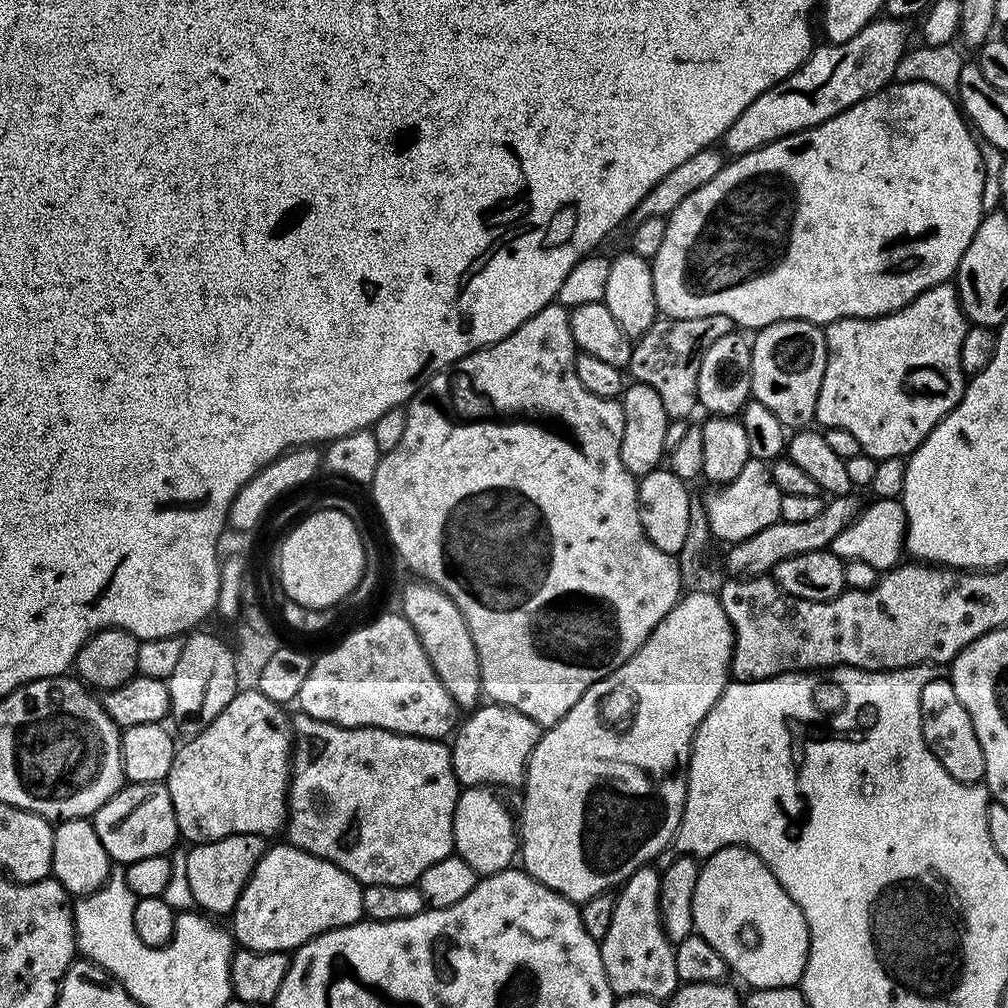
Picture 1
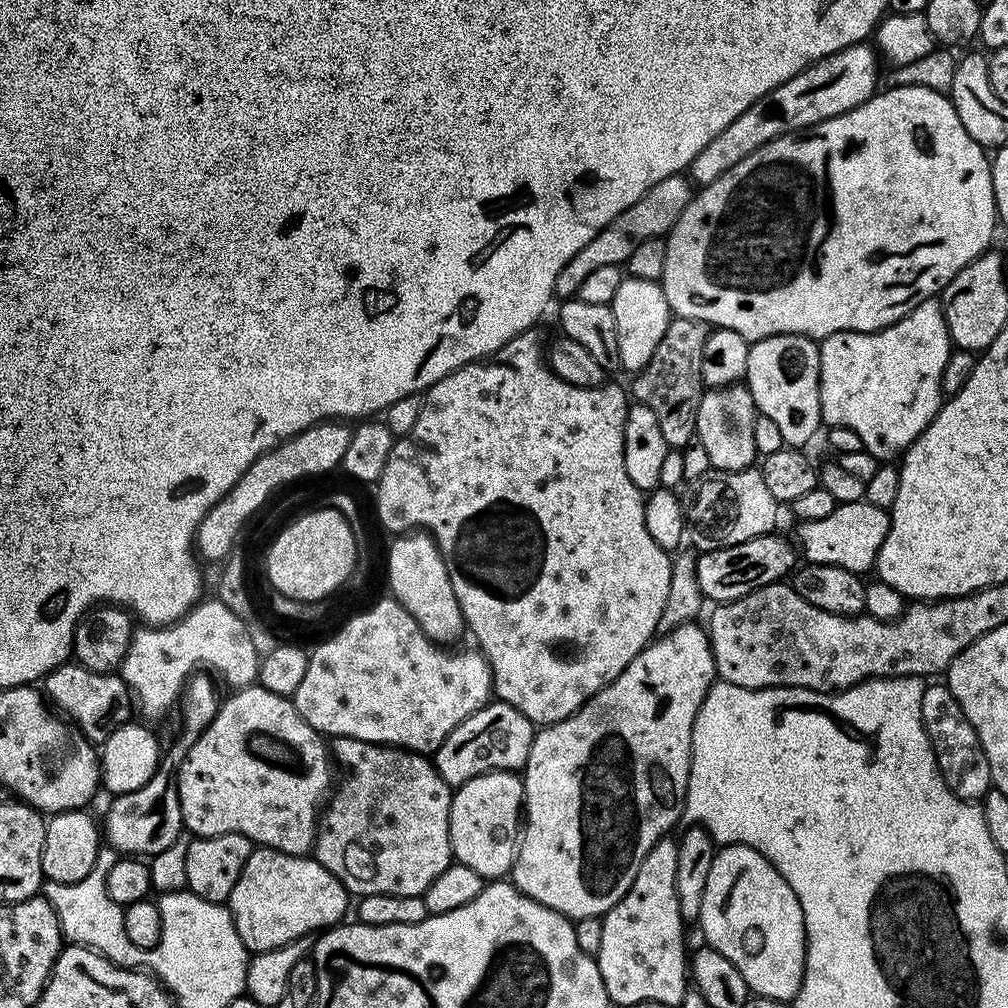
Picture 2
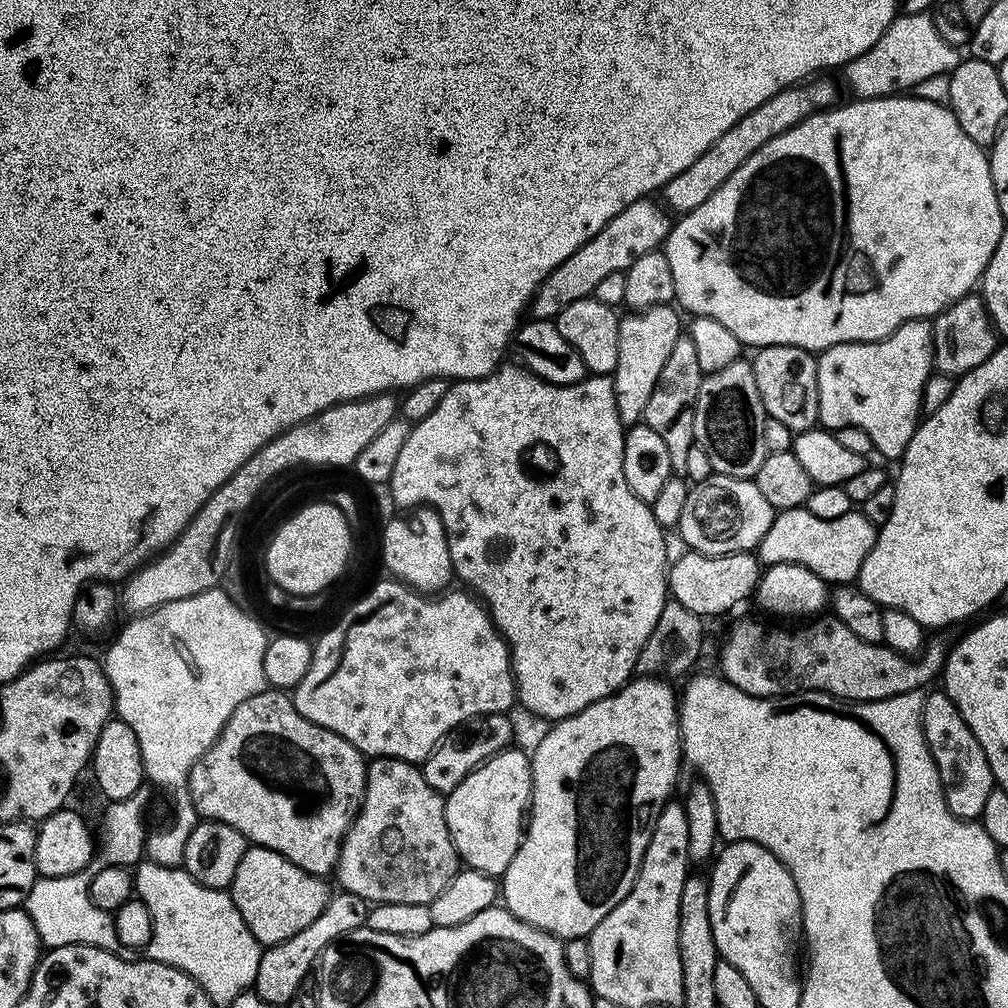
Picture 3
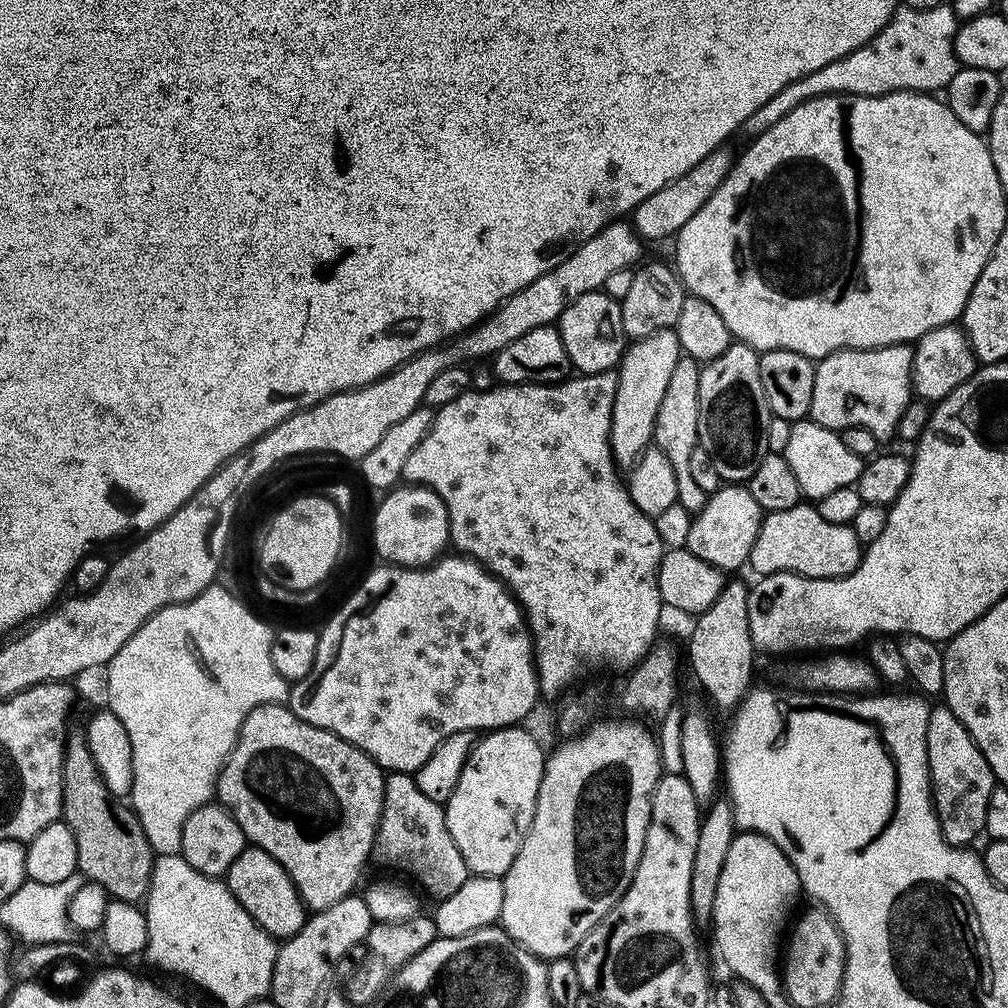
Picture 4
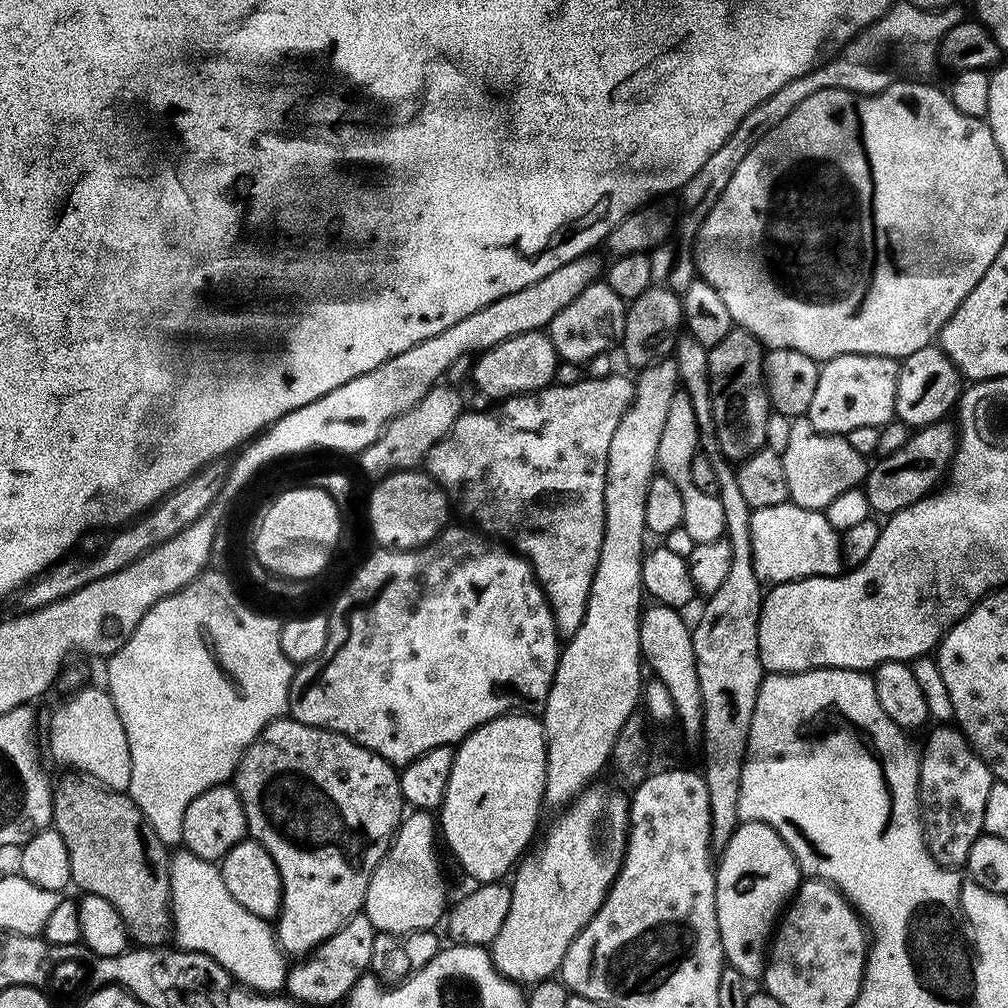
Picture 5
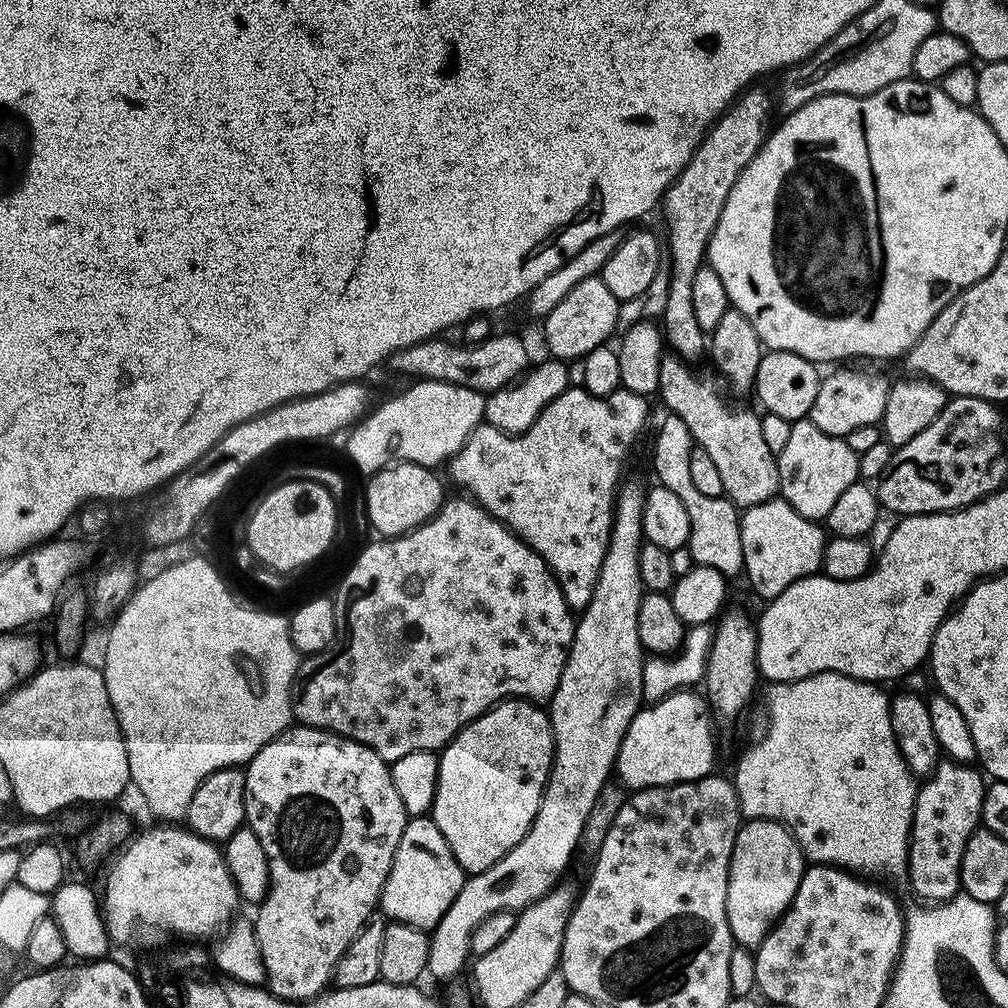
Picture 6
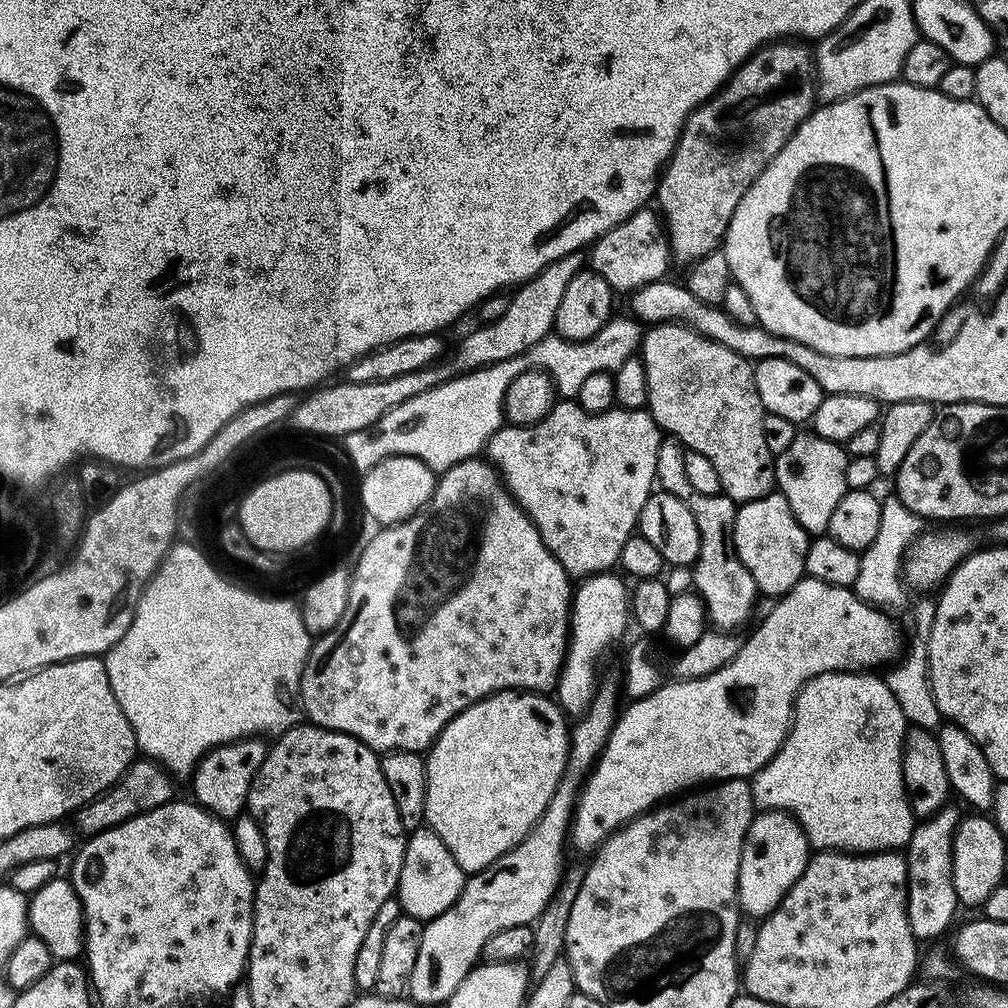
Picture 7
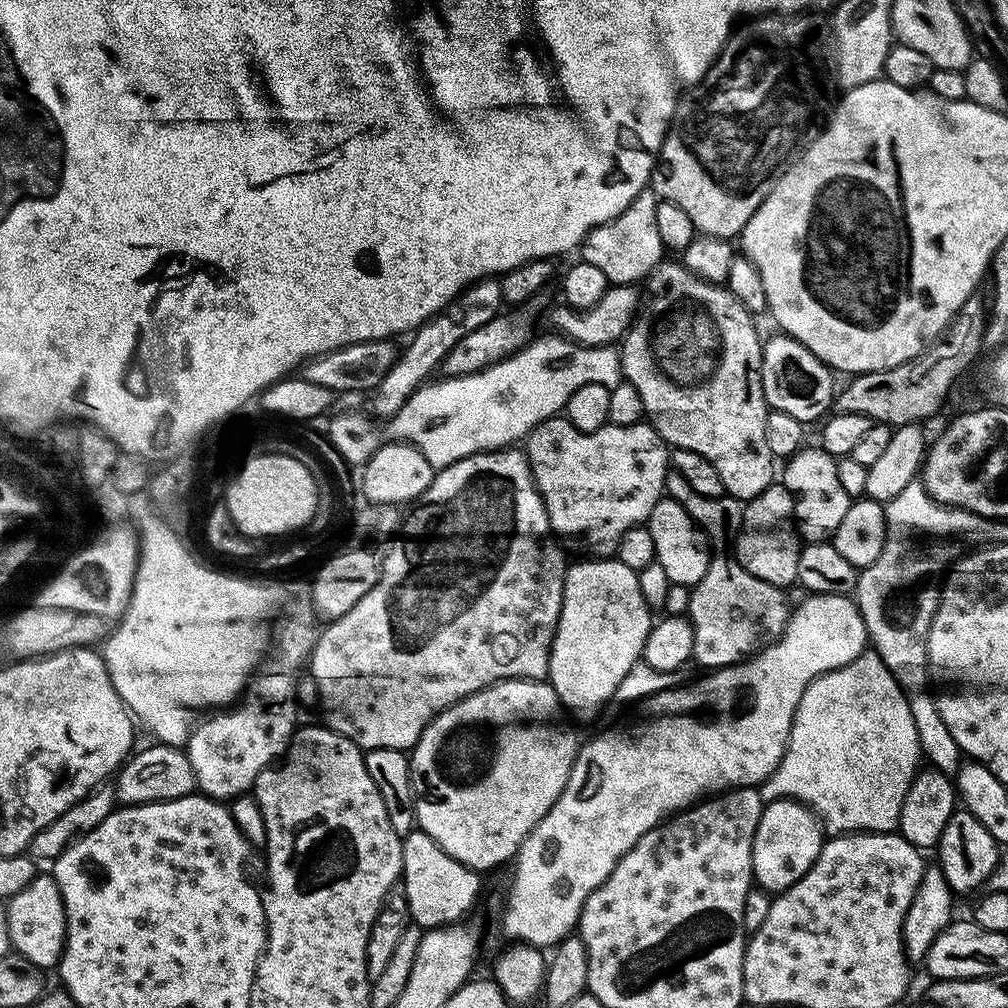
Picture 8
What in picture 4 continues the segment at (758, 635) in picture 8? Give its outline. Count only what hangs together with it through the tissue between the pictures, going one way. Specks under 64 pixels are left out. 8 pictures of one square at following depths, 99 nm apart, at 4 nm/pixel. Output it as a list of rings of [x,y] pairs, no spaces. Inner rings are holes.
[[[681,355],[678,366],[670,373],[670,383],[666,386],[666,394],[662,397],[662,406],[658,406],[658,418],[654,422],[652,439],[655,447],[670,458],[670,466],[674,466],[674,478],[678,478],[678,494],[676,499],[686,510],[693,514],[699,512],[706,499],[706,493],[694,482],[690,474],[690,457],[698,446],[698,382],[701,365],[691,356]]]

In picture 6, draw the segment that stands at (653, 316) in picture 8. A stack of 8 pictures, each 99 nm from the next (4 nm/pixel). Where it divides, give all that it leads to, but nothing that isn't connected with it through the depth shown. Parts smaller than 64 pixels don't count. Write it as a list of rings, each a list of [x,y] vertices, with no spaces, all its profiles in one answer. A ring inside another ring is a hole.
[[[675,354],[665,355],[660,362],[660,391],[658,399],[668,407],[667,411],[673,416],[682,418],[690,430],[693,441],[718,466],[724,495],[736,505],[737,509],[753,508],[767,500],[777,499],[780,490],[780,479],[778,478],[778,466],[776,465],[777,453],[766,446],[766,441],[762,439],[762,426],[760,416],[728,416],[724,420],[724,400],[720,397],[720,388],[708,376],[695,376],[688,372],[689,365]]]

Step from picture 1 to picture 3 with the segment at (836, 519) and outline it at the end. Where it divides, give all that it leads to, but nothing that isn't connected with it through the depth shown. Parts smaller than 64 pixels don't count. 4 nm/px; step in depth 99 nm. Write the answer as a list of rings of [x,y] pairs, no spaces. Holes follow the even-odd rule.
[[[684,550],[677,560],[675,557],[671,561],[668,570],[668,591],[671,599],[678,601],[698,617],[720,616],[755,593],[761,571],[762,565],[752,552],[708,556],[704,552]]]

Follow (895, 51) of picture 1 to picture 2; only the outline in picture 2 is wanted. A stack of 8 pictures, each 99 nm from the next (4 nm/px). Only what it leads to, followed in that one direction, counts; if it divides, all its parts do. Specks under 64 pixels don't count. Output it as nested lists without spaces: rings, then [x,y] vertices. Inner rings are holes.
[[[871,43],[846,46],[816,61],[794,78],[782,82],[782,86],[770,90],[770,94],[754,102],[754,106],[742,110],[742,114],[738,114],[738,118],[734,118],[734,122],[730,122],[730,126],[718,134],[718,138],[704,147],[702,154],[694,158],[690,169],[691,179],[700,186],[714,182],[726,174],[726,170],[738,166],[742,158],[754,154],[754,150],[766,146],[777,136],[795,134],[862,106],[878,91],[876,79],[881,79],[882,71],[876,65],[876,60],[878,52]]]

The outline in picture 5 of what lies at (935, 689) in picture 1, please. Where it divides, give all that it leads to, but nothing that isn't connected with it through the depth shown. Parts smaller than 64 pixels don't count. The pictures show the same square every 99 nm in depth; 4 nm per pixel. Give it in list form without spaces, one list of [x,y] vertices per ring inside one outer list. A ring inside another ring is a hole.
[[[948,722],[937,723],[935,727],[920,752],[920,819],[932,857],[944,868],[960,870],[968,863],[970,846],[984,831],[982,818],[994,777],[959,727]]]

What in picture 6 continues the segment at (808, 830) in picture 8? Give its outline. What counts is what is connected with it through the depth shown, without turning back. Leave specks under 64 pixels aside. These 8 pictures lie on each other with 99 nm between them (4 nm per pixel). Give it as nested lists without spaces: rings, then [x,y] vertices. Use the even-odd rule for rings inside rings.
[[[748,820],[741,823],[734,842],[726,890],[726,914],[733,941],[737,945],[751,950],[760,947],[792,903],[805,867],[804,853],[783,824],[776,820]]]

